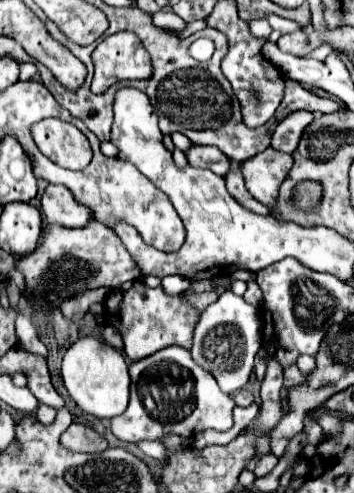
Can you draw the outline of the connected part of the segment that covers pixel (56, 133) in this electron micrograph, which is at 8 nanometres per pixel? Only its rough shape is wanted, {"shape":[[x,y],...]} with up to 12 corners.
{"shape":[[58,118],[32,126],[32,138],[58,166],[84,170],[88,138]]}

